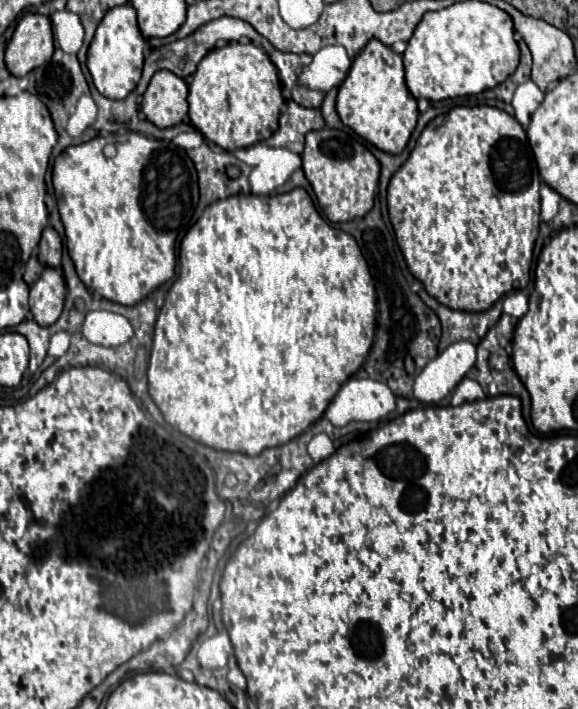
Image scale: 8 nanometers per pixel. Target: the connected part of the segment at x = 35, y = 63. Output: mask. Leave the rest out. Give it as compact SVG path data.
M24 14L8 46L6 66L14 76L26 76L30 70L46 64L54 54L52 24L48 16Z

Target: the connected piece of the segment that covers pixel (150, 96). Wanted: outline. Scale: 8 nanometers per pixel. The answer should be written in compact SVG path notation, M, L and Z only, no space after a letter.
M170 70L152 76L142 96L142 112L158 128L180 124L188 114L188 86Z

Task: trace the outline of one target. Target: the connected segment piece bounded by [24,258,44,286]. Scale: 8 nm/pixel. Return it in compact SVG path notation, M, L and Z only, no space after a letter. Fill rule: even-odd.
M32 258L30 262L28 262L28 266L26 266L26 272L24 272L24 280L32 286L34 282L36 282L36 278L40 276L40 272L42 272L42 264L36 260L36 258Z

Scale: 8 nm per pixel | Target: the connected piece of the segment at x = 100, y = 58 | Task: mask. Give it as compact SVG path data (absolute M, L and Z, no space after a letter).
M130 4L116 6L106 12L96 28L96 36L88 48L88 70L94 78L96 90L106 98L126 98L138 84L144 66L146 38L136 20L136 10Z

